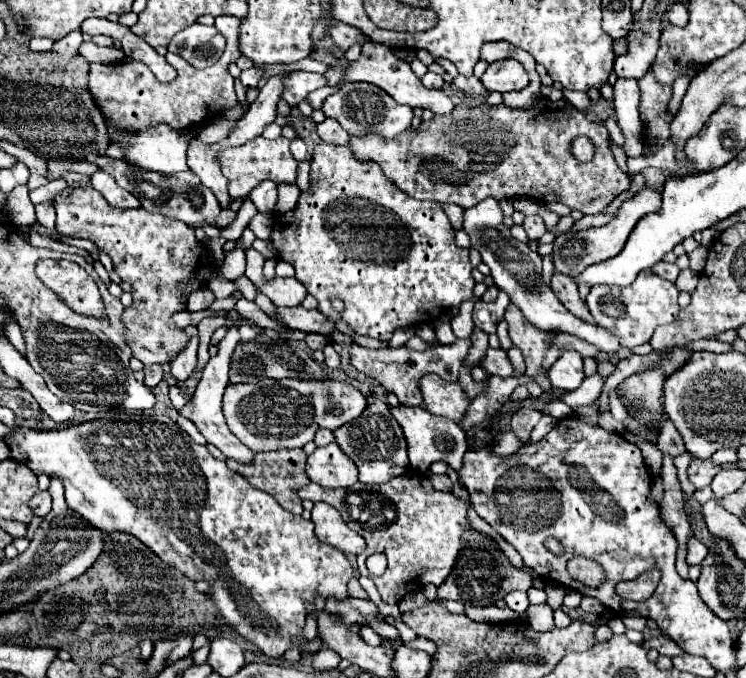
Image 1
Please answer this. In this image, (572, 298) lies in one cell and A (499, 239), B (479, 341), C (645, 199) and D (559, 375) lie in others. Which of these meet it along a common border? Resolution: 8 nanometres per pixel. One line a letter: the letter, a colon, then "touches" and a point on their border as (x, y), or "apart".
A: touches (568, 309)
B: apart
C: touches (563, 274)
D: apart

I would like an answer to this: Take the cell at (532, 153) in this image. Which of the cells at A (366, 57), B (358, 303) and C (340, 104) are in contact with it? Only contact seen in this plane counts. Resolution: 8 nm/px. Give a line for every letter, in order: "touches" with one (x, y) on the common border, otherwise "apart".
A: touches (449, 112)
B: touches (389, 178)
C: touches (380, 134)

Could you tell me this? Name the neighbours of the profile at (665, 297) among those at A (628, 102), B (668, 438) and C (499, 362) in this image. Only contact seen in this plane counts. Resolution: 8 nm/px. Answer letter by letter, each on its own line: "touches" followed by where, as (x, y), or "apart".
A: apart
B: apart
C: apart

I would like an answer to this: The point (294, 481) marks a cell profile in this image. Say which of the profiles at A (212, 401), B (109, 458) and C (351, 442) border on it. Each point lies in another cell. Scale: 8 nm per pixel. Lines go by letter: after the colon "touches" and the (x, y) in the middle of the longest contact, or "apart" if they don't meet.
A: touches (241, 462)
B: touches (261, 490)
C: apart

